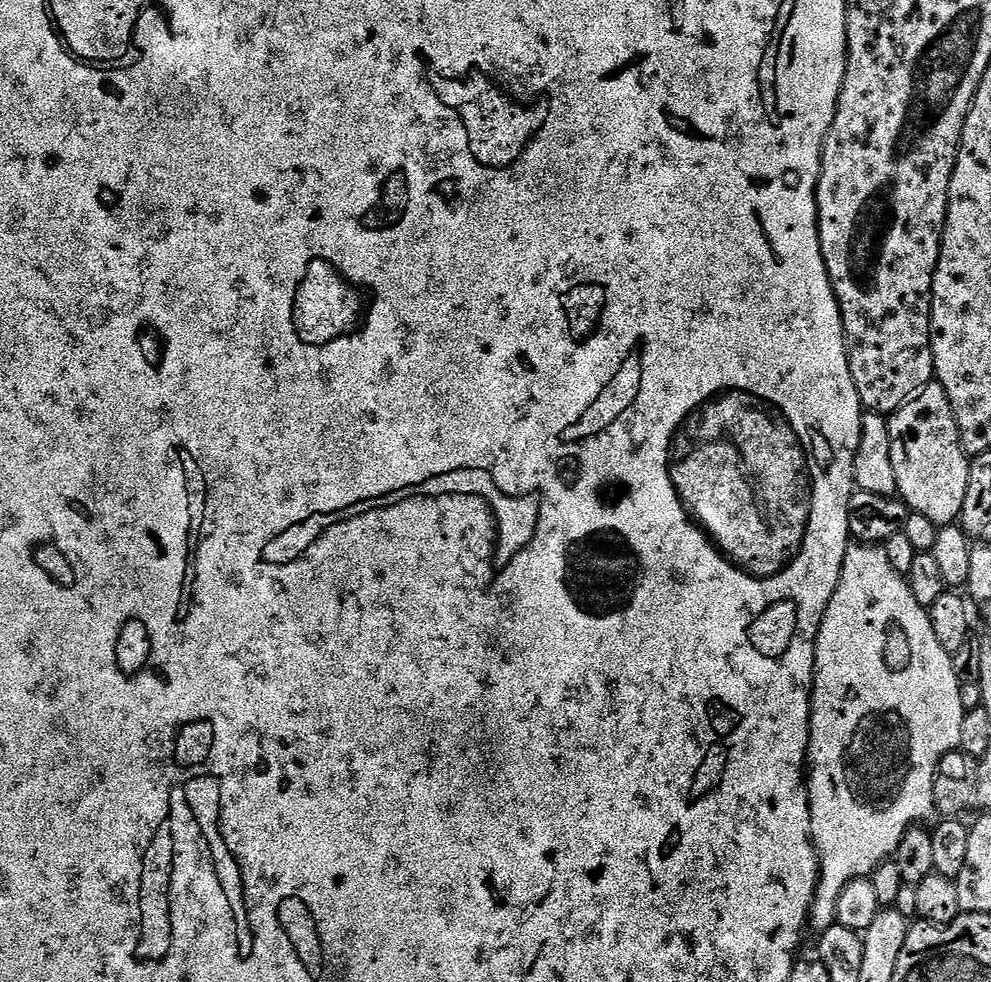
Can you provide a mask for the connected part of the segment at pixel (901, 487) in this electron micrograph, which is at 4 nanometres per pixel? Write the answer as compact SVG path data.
M939 382L930 383L898 411L891 413L888 433L890 462L894 462L894 478L899 499L903 500L913 513L924 515L937 526L955 525L966 502L970 457L960 442L956 415L944 387Z

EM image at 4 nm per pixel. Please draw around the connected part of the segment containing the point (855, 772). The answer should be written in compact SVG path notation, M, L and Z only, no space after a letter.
M852 546L844 555L844 565L840 584L828 603L820 633L816 635L816 674L812 681L812 729L808 739L808 758L806 761L806 783L808 785L808 805L810 806L810 826L812 843L816 845L816 858L820 862L820 878L816 885L816 897L812 900L810 913L811 927L825 930L837 923L836 907L839 896L852 880L868 878L873 872L897 851L904 835L920 819L933 811L932 795L941 760L948 753L955 753L961 747L960 739L966 715L959 697L961 682L955 674L953 657L938 642L929 616L929 609L918 606L914 594L910 594L907 579L890 566L883 547Z

